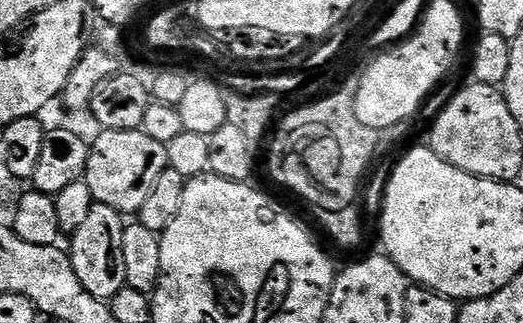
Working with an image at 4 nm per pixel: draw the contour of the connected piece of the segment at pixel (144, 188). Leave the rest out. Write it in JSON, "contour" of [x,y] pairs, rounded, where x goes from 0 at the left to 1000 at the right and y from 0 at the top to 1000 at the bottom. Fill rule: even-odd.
{"contour":[[[262,396],[250,402],[199,399],[185,437],[176,443],[170,458],[174,477],[166,495],[163,557],[174,594],[176,625],[201,641],[216,641],[216,653],[237,666],[249,666],[249,659],[264,666],[270,641],[277,641],[277,616],[285,616],[285,604],[293,594],[300,554],[308,554],[312,533],[323,520],[319,452],[310,449],[300,430],[291,430],[285,415],[273,409],[272,396]]]}

